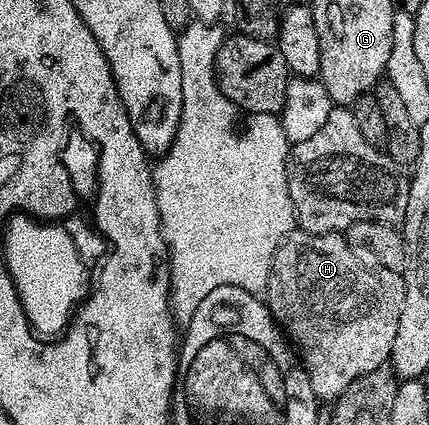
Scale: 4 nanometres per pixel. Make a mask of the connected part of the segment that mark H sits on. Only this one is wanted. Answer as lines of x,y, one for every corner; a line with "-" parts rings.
298,229
282,240
281,245
278,247
278,252
274,255
274,260
270,266
270,276
266,282
264,302
268,310
270,310
270,315
275,323
282,328
287,340
297,348
296,354
302,364
302,368
306,371
306,376
312,385
314,394
318,396
319,400
333,401
344,393
344,389
348,389
348,385
352,385
352,381
356,381
364,373
372,373
372,369
387,366
392,353
392,341
396,341
396,329
400,325
400,309
404,309
405,292
406,281
399,272
375,269
373,266
367,265
346,243
345,234
313,235

